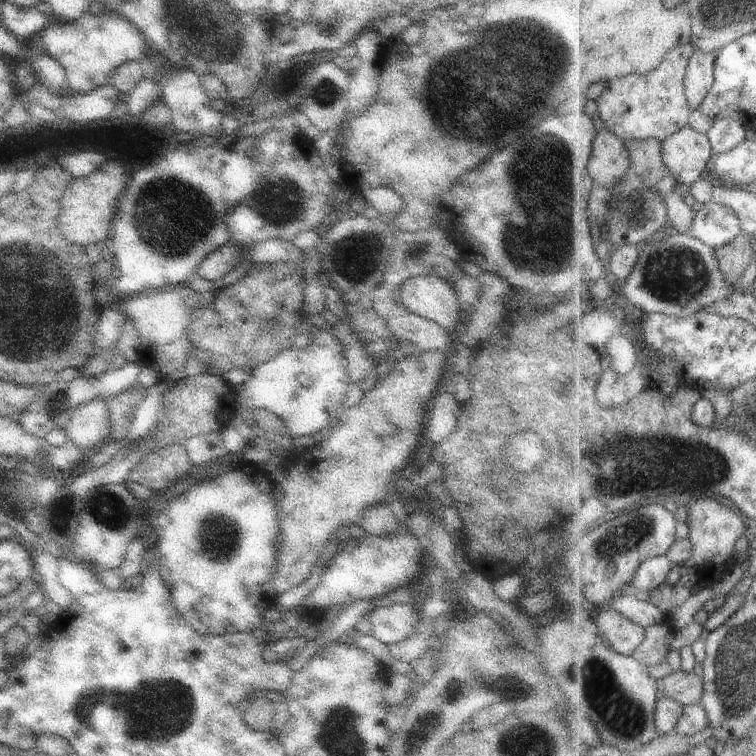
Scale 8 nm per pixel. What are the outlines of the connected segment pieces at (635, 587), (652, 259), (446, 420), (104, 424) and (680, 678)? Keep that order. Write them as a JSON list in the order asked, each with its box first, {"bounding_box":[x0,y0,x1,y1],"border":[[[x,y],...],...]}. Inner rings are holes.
[{"bounding_box":[623,554,674,594],"border":[[[667,554],[647,560],[640,568],[640,572],[636,572],[636,582],[632,582],[632,586],[628,586],[623,591],[625,594],[637,594],[642,591],[651,592],[655,588],[660,588],[668,575],[672,572],[674,562],[670,560]]]},{"bounding_box":[621,233,736,316],"border":[[[687,233],[668,234],[664,242],[648,242],[641,248],[640,260],[632,276],[621,285],[626,302],[634,302],[646,312],[660,312],[668,316],[692,316],[704,311],[710,302],[724,300],[736,291],[720,270],[716,248],[688,236]]]},{"bounding_box":[424,388,464,446],"border":[[[442,388],[435,395],[428,412],[426,427],[424,428],[424,439],[428,445],[436,446],[444,442],[445,438],[456,432],[458,417],[464,411],[459,400],[452,394],[446,394]]]},{"bounding_box":[65,398,112,448],"border":[[[96,398],[74,410],[65,430],[77,447],[92,448],[108,441],[112,430],[108,401],[106,398]]]},{"bounding_box":[659,671,707,705],"border":[[[674,671],[660,679],[659,690],[664,698],[674,698],[686,705],[702,703],[704,694],[707,694],[702,676],[686,671]]]}]

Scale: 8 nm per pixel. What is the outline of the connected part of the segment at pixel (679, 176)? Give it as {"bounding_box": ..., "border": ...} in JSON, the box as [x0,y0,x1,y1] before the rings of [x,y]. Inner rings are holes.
{"bounding_box":[663,125,715,185],"border":[[[686,125],[663,141],[663,160],[679,183],[693,185],[706,177],[715,153],[707,133]]]}

